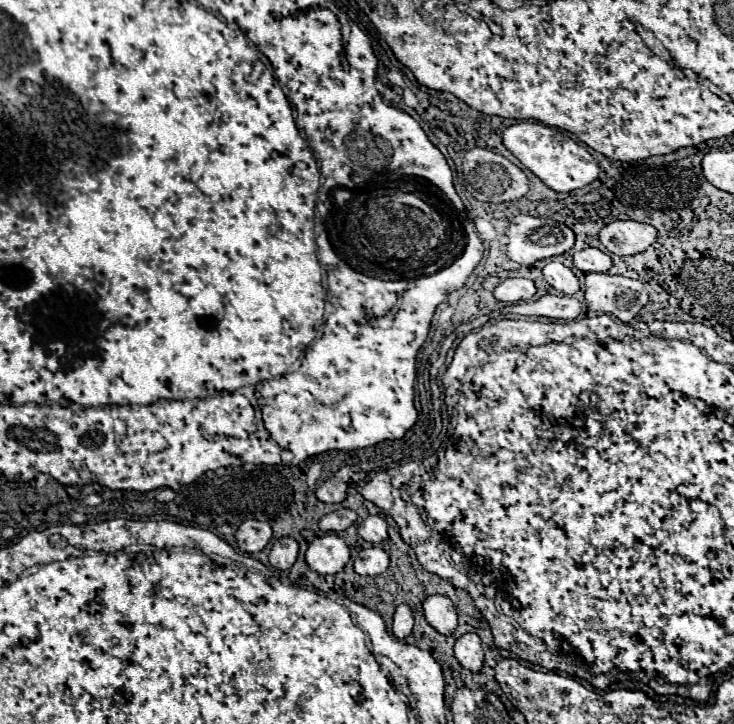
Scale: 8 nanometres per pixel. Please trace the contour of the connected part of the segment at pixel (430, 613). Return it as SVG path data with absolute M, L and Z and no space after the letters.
M430 595L424 601L424 615L428 623L442 635L452 635L458 627L458 617L452 601L444 595Z

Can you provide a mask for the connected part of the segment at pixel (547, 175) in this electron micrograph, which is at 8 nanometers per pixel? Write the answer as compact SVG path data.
M522 121L510 125L504 131L504 145L526 169L530 169L538 179L542 179L554 191L568 193L592 183L598 177L598 161L590 155L586 147L576 143L566 131L536 121Z

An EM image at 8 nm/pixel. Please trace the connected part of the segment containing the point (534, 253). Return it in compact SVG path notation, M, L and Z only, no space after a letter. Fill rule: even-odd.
M520 213L508 227L506 255L520 265L532 265L540 259L562 255L572 245L574 233L564 223Z

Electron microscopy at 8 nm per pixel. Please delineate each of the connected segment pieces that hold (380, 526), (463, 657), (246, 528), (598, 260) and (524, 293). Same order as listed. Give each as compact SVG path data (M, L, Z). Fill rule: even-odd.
M374 515L374 517L366 517L360 525L358 525L358 535L368 541L368 543L382 543L388 539L388 525L382 517Z
M476 633L462 635L454 645L454 657L458 659L458 663L464 669L478 673L482 669L482 663L484 663L484 651L482 651L480 637Z
M254 519L244 521L236 531L236 543L242 553L262 551L270 539L272 539L272 527L268 523Z
M588 247L588 249L574 255L574 265L576 265L576 269L580 269L584 273L592 273L592 271L606 273L612 267L612 259L608 253Z
M506 279L494 289L494 297L504 303L518 303L528 301L536 293L536 287L530 279Z

